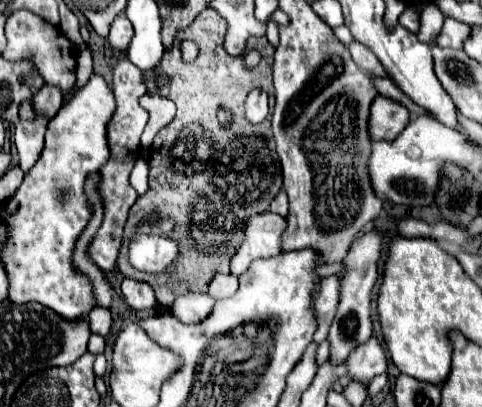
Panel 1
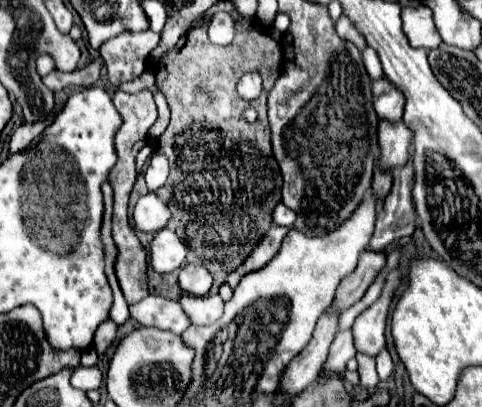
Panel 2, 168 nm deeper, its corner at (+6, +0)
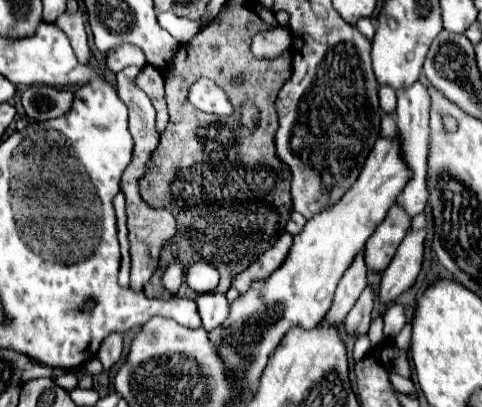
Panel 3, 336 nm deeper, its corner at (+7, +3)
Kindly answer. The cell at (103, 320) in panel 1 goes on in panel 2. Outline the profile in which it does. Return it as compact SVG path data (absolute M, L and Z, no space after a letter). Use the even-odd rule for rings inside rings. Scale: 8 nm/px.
M105 320L105 324L101 324L95 332L95 338L93 338L93 346L99 354L103 354L107 350L107 346L113 342L115 338L115 332L117 332L117 324L113 320Z

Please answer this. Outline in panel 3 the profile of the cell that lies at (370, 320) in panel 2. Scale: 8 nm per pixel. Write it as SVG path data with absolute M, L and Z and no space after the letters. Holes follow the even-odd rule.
M426 229L408 231L392 263L382 273L380 281L382 303L390 303L392 299L396 299L400 293L404 293L414 285L424 261L424 241L426 241Z

